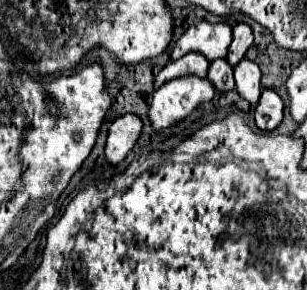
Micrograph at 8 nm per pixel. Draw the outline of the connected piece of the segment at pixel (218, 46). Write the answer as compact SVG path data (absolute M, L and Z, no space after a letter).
M198 22L190 26L176 42L170 60L178 60L188 52L198 52L206 56L208 62L216 58L226 58L228 46L232 42L232 28L228 22Z

